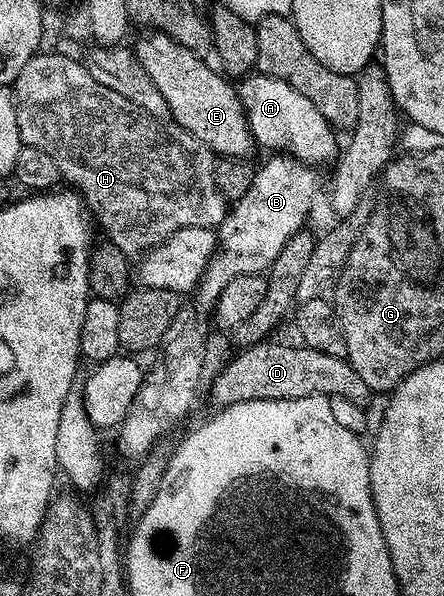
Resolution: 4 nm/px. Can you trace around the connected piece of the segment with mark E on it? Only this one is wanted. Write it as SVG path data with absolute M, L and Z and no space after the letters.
M157 32L142 38L133 47L139 64L148 72L152 84L166 100L166 109L173 125L187 130L215 155L245 159L256 143L246 125L246 113L238 100L235 83L225 73L213 70L199 55L176 44L166 34Z

